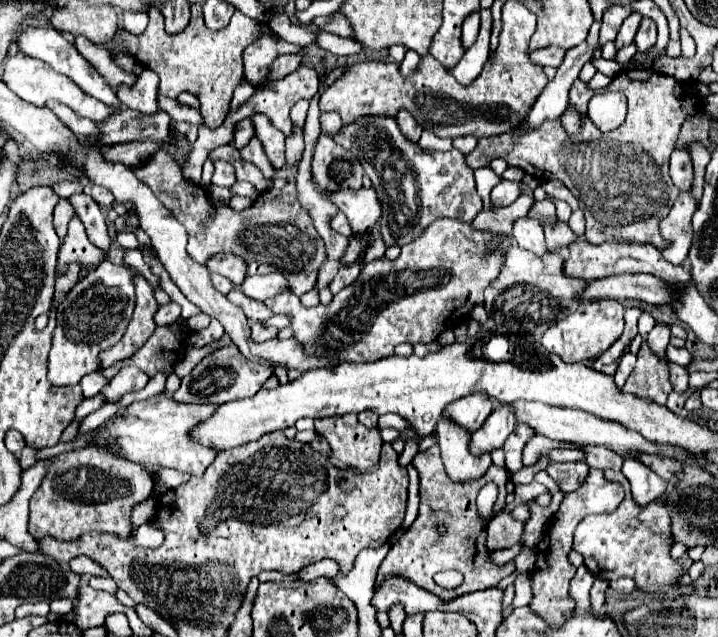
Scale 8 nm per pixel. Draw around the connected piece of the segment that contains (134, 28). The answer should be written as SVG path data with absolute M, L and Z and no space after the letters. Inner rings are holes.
M141 10L141 12L123 12L121 20L123 20L123 26L129 32L135 32L135 34L139 34L147 28L147 12L145 10Z

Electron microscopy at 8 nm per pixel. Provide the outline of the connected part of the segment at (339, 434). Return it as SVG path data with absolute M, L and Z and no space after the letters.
M357 414L351 416L333 416L327 420L315 420L315 430L319 436L323 436L331 446L331 458L341 460L347 466L359 468L359 470L371 470L379 462L379 452L383 440L379 436L379 428L367 428L357 422Z

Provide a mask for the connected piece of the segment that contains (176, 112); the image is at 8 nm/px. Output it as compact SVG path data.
M159 98L159 108L165 110L175 122L191 122L191 124L197 124L197 126L203 126L203 116L197 108L191 108L191 106L185 106L181 104L179 100L173 100L173 98Z

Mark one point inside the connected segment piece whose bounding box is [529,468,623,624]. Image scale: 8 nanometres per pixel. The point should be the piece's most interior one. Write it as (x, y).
(553, 572)

